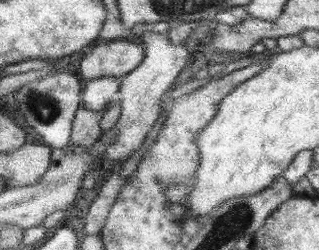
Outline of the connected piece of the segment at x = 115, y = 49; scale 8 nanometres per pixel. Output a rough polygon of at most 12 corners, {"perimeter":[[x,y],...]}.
{"perimeter":[[130,39],[99,41],[80,61],[84,81],[125,76],[144,59]]}

